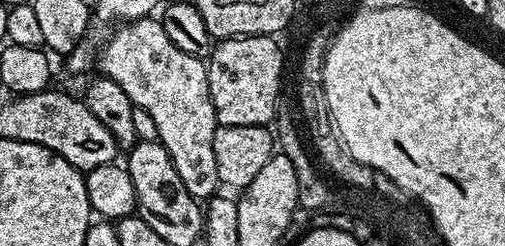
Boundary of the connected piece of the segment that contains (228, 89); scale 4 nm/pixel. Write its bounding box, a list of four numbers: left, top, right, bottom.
[205,34,285,126]

